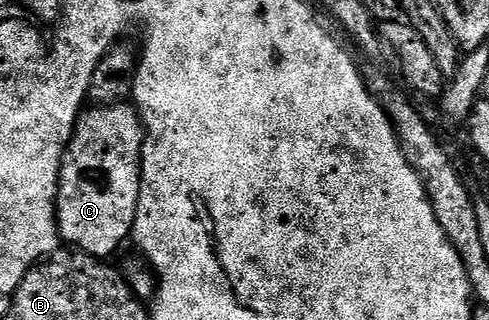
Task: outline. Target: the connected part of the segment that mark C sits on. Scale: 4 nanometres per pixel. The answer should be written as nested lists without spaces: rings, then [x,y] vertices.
[[[127,102],[116,103],[112,107],[92,105],[77,118],[76,130],[68,142],[68,150],[64,152],[56,192],[58,235],[63,242],[65,239],[69,243],[69,248],[85,251],[87,255],[112,257],[108,255],[114,254],[119,249],[120,242],[131,236],[140,200],[140,172],[145,150],[144,120],[136,107]]]

